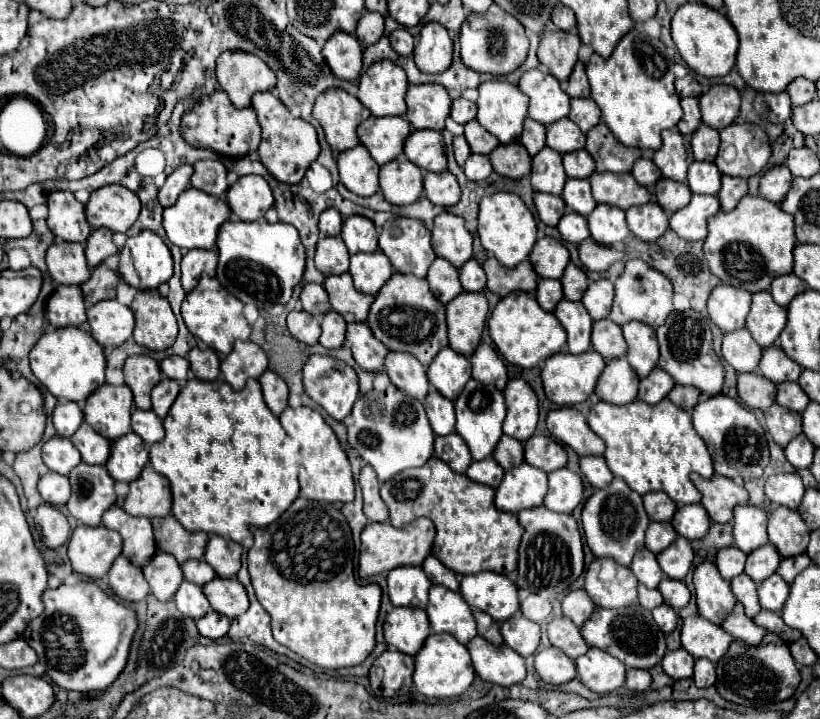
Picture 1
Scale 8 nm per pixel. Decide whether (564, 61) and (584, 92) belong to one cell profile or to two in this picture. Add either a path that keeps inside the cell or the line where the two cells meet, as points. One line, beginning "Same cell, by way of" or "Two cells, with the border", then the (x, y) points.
Two cells, with the border (564, 86), (566, 85), (568, 78), (570, 77), (572, 70), (574, 69), (574, 66), (579, 61)

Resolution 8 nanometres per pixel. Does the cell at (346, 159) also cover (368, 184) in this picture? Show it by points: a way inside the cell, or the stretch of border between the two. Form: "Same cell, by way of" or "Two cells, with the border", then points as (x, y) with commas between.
Same cell, by way of (364, 190)

